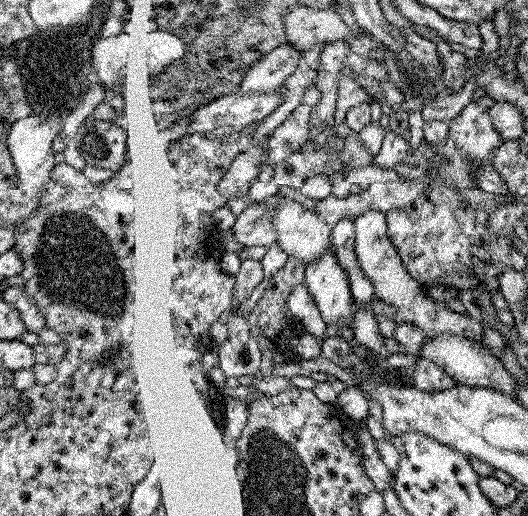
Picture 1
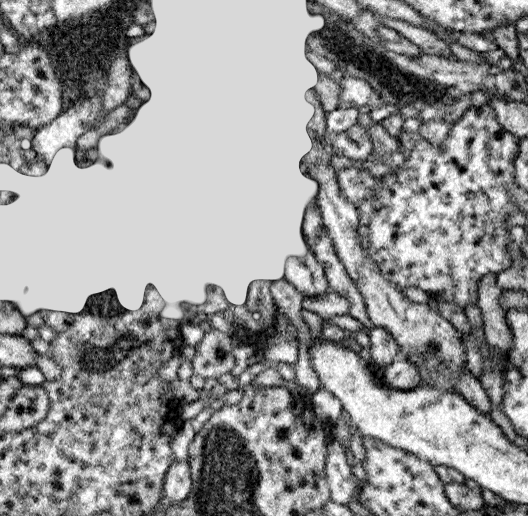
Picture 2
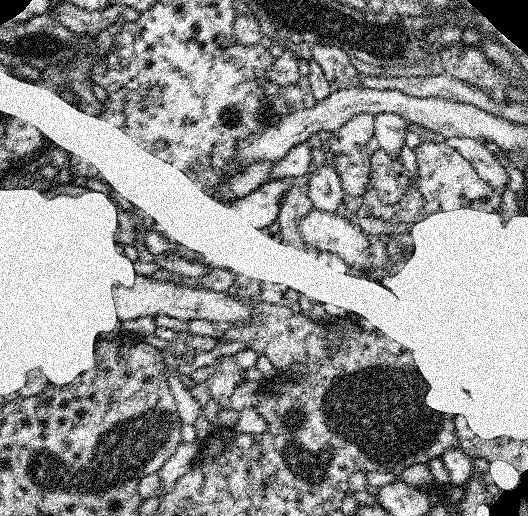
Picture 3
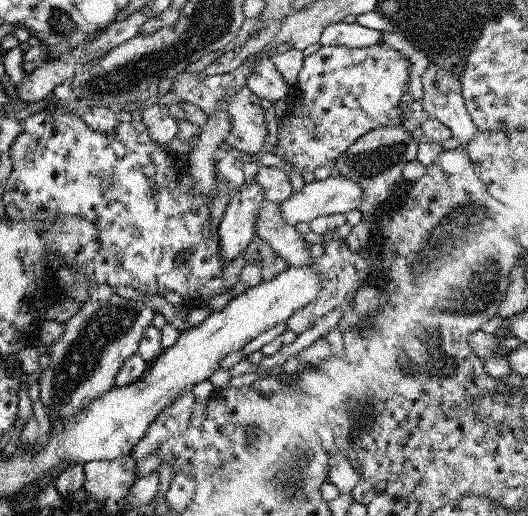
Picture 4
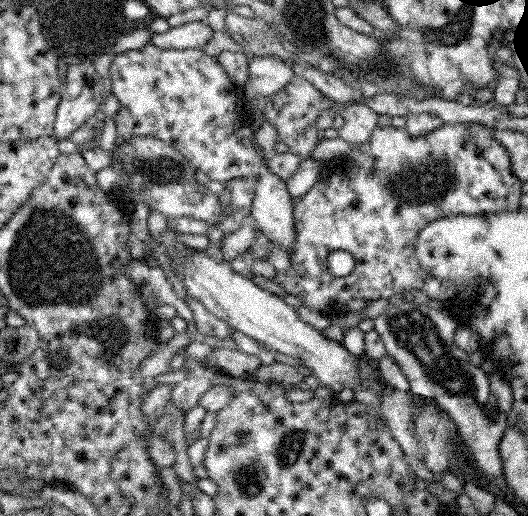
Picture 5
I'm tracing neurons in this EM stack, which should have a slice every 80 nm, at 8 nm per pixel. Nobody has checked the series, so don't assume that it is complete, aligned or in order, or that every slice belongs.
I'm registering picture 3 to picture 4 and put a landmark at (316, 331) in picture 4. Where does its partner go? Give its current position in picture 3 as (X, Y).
(234, 357)

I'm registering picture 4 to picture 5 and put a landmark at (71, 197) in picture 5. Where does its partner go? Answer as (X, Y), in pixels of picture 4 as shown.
(450, 192)

